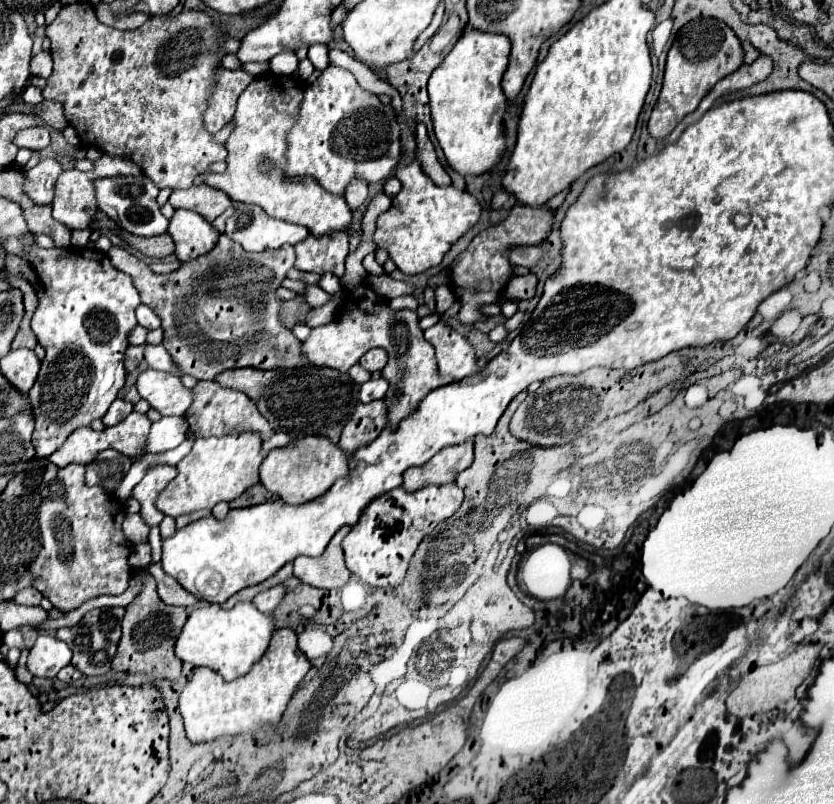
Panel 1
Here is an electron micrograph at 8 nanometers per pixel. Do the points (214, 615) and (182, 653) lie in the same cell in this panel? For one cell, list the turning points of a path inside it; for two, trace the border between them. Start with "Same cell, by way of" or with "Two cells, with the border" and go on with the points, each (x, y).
Same cell, by way of (203, 635)

